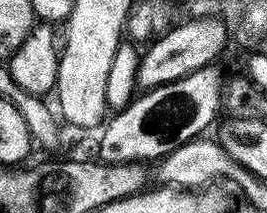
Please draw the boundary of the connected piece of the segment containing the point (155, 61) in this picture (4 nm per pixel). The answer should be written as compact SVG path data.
M193 16L189 22L178 22L163 31L143 50L136 73L137 85L146 90L181 80L201 68L218 63L229 42L229 26L215 16Z

